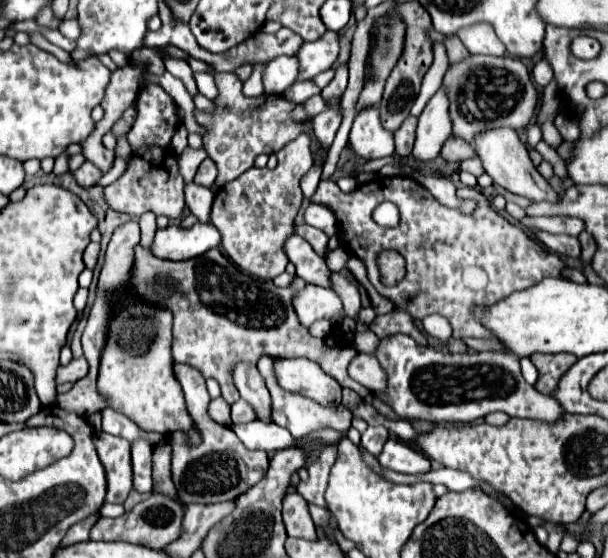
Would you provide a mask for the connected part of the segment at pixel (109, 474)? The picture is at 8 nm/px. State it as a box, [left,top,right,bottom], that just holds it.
[94,431,132,503]

